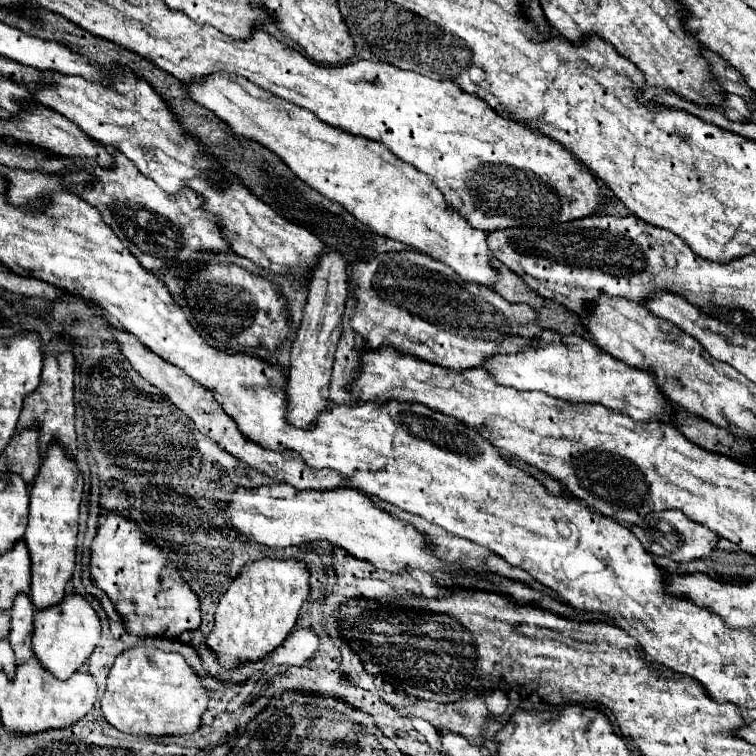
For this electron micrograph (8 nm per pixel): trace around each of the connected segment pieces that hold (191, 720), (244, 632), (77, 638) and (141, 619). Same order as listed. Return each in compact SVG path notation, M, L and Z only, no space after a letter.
M133 647L115 659L107 675L101 711L111 727L127 735L191 735L201 725L201 715L207 709L207 701L207 691L201 687L199 677L191 671L179 653L165 653L155 649L145 655L143 647Z
M293 559L253 561L241 569L239 577L221 597L215 613L215 625L205 639L205 645L215 653L217 663L229 671L237 669L243 663L261 661L265 655L275 651L291 633L299 609L307 597L309 569L305 563Z
M75 593L63 597L59 605L35 611L33 625L35 625L31 637L33 657L41 663L41 667L45 667L45 671L49 671L61 681L69 679L73 673L77 673L83 667L83 663L91 657L101 637L101 623L95 609L87 603L85 597Z
M117 513L99 515L97 537L91 545L91 579L113 601L127 633L137 637L175 639L201 623L199 599L185 585L167 555L155 547L131 521Z

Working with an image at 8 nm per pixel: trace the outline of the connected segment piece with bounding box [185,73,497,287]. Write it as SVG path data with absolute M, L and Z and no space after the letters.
M207 75L201 83L185 83L185 87L195 103L217 113L233 133L249 137L277 153L301 181L343 205L375 233L415 247L431 259L449 265L465 283L479 287L495 285L497 277L485 243L485 231L469 227L453 207L449 211L445 197L433 187L433 181L415 167L409 167L409 163L401 163L381 143L329 127L315 115L309 115L309 111L301 111L301 107L293 107L293 103L285 103L283 99L273 99L273 95L239 75Z

